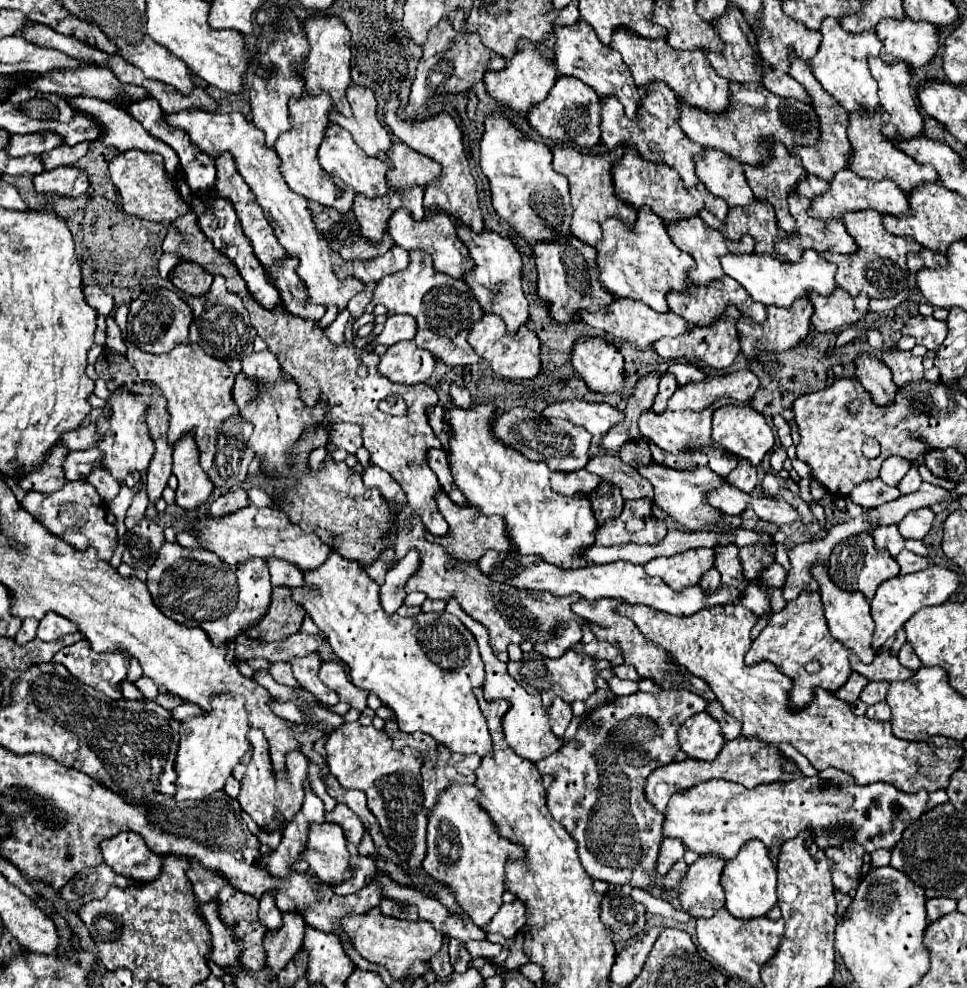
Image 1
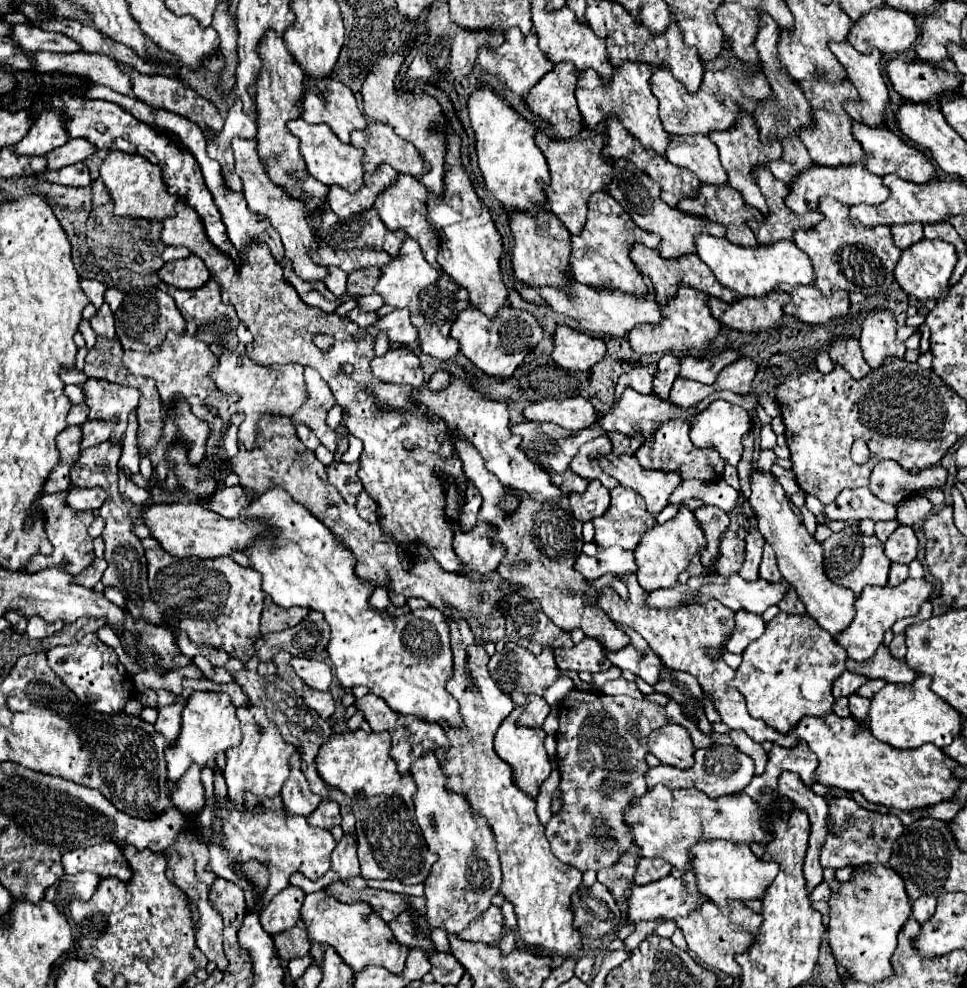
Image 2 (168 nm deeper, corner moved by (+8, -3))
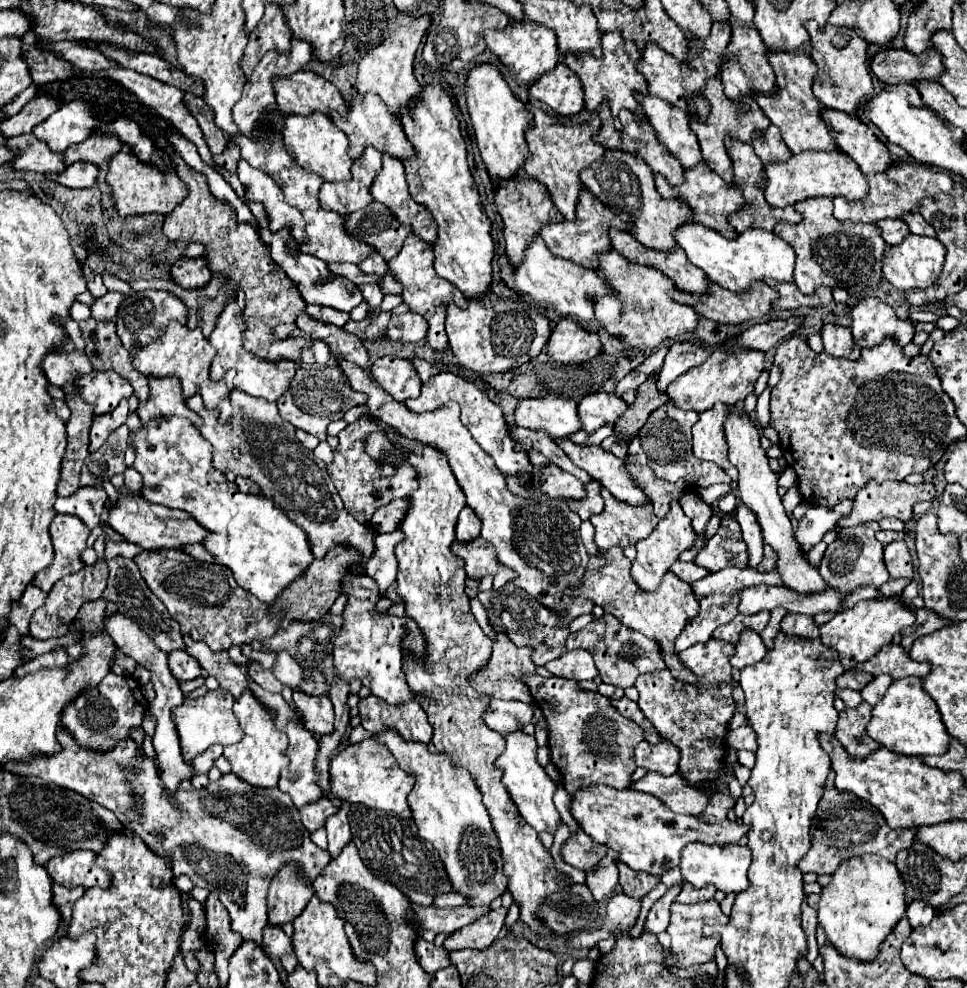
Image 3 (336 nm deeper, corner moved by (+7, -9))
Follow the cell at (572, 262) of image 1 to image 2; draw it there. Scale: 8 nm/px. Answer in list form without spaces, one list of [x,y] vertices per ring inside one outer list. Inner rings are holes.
[[[523,211],[511,213],[509,227],[515,239],[511,251],[511,265],[515,277],[531,287],[543,287],[543,285],[565,287],[567,281],[571,279],[567,265],[571,253],[571,233],[567,231],[567,227],[563,227],[561,221],[551,213],[539,213],[539,217],[529,217],[529,213]]]

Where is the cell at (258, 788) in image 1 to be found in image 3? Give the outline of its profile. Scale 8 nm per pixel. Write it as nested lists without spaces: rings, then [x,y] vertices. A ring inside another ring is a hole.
[[[244,691],[244,695],[234,703],[234,715],[240,721],[244,737],[236,745],[224,747],[224,757],[232,765],[232,773],[242,781],[250,783],[252,787],[262,787],[262,789],[276,787],[280,779],[280,771],[290,765],[290,759],[286,755],[288,749],[286,733],[276,729],[272,713],[264,709],[250,691]]]

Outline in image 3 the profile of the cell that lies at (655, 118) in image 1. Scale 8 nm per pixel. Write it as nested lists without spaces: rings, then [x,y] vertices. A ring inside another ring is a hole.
[[[616,31],[616,33],[602,35],[602,51],[604,51],[604,55],[600,59],[588,57],[588,55],[564,55],[562,57],[562,61],[582,81],[586,109],[590,113],[596,113],[598,107],[602,105],[602,101],[608,101],[614,119],[618,117],[620,109],[628,109],[638,121],[642,121],[644,119],[644,111],[642,111],[642,105],[638,103],[638,99],[634,95],[636,93],[648,95],[648,83],[646,83],[644,75],[640,75],[636,71],[636,63],[640,63],[640,51],[638,51],[638,47],[634,43],[628,43],[628,41],[620,39],[620,33]]]

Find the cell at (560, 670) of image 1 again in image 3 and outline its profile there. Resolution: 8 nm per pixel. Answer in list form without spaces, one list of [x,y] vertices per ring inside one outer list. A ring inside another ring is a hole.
[[[498,633],[498,639],[494,641],[492,647],[492,657],[488,661],[488,667],[484,671],[480,671],[480,675],[476,675],[476,679],[472,679],[472,685],[482,691],[482,695],[488,697],[500,697],[500,699],[520,699],[526,703],[534,703],[534,697],[530,695],[528,685],[524,685],[524,681],[520,681],[524,675],[534,675],[536,673],[536,665],[532,661],[532,647],[516,647],[506,635]]]

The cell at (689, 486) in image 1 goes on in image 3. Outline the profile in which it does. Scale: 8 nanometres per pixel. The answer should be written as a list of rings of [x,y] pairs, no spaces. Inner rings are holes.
[[[556,439],[556,443],[564,449],[564,453],[572,459],[574,465],[584,469],[592,479],[596,479],[602,487],[606,487],[616,499],[632,503],[632,505],[646,505],[652,503],[644,489],[638,487],[636,479],[626,469],[624,459],[614,457],[612,453],[604,451],[598,445],[576,447],[576,443],[568,443],[568,439]]]

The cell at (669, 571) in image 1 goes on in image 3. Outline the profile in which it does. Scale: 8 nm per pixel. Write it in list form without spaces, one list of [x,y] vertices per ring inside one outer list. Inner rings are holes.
[[[672,501],[670,503],[670,511],[668,515],[656,525],[656,529],[646,537],[646,539],[640,539],[636,543],[636,549],[638,549],[638,557],[632,561],[632,577],[634,581],[644,589],[644,591],[656,591],[664,579],[664,575],[670,571],[670,565],[674,561],[678,561],[680,553],[694,547],[694,539],[696,539],[696,533],[692,531],[692,525],[690,525],[690,519],[684,515],[682,507],[678,501]]]

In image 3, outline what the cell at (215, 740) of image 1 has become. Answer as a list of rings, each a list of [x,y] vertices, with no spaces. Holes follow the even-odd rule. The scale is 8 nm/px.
[[[216,689],[216,691],[208,691],[204,697],[186,699],[180,707],[176,707],[174,719],[176,719],[176,729],[180,735],[182,755],[186,763],[192,763],[194,757],[198,757],[202,751],[206,751],[212,745],[238,743],[244,731],[240,729],[238,719],[232,713],[232,705],[234,705],[234,697],[224,689]]]

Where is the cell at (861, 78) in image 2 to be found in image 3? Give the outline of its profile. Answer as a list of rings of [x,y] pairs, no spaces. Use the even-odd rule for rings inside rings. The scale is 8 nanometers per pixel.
[[[808,23],[808,33],[812,35],[812,59],[818,65],[820,75],[816,75],[816,99],[828,109],[844,111],[848,115],[856,115],[856,111],[862,107],[862,101],[870,99],[874,95],[874,81],[870,75],[870,65],[868,65],[868,43],[860,39],[854,31],[848,31],[848,45],[838,49],[832,45],[832,37],[836,35],[838,27],[828,25],[826,29],[818,29],[816,23]]]

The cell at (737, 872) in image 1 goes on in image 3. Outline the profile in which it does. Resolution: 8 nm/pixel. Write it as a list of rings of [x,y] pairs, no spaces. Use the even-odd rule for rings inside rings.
[[[690,843],[682,851],[682,861],[680,861],[680,871],[682,877],[692,883],[696,889],[702,889],[704,885],[714,885],[716,889],[724,893],[740,893],[750,887],[748,879],[748,867],[750,867],[750,849],[742,845],[704,845],[704,843]]]

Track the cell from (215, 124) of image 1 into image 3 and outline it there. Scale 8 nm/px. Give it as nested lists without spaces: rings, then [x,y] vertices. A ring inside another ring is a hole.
[[[244,159],[238,161],[238,177],[246,189],[244,199],[260,203],[268,215],[268,225],[272,233],[278,233],[280,229],[290,229],[290,237],[296,241],[296,245],[302,245],[306,241],[306,231],[304,231],[304,219],[300,211],[290,207],[284,201],[284,195],[280,187],[264,175],[264,171],[256,171],[244,163]]]

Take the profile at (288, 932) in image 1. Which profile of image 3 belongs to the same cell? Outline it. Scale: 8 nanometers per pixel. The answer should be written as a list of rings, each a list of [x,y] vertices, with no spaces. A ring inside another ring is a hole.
[[[288,871],[276,875],[268,891],[268,923],[280,927],[286,921],[294,921],[300,911],[308,905],[308,899],[314,895],[314,889],[304,883],[304,879],[292,879]]]

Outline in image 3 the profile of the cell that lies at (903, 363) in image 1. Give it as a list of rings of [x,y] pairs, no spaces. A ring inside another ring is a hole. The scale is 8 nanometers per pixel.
[[[866,297],[854,307],[852,319],[854,343],[860,349],[872,349],[888,337],[894,339],[900,347],[906,347],[914,335],[912,321],[898,319],[890,305],[874,297]]]

